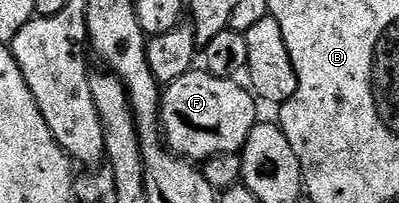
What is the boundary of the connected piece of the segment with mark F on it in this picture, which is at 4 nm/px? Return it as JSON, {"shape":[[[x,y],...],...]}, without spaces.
{"shape":[[[202,68],[189,70],[184,76],[180,76],[180,80],[169,83],[160,94],[160,130],[165,145],[178,157],[195,164],[201,164],[212,156],[239,153],[254,126],[260,122],[257,105],[259,103],[255,95],[239,82],[217,78]]]}

